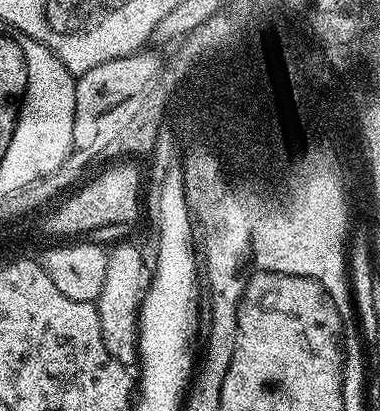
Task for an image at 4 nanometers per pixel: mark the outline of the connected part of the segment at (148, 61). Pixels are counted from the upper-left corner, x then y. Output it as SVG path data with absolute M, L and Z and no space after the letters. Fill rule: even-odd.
M139 50L131 56L124 58L112 58L112 62L100 62L100 66L92 66L83 76L77 77L74 81L76 86L76 118L72 126L72 138L74 148L86 148L95 143L98 135L98 123L112 106L120 106L129 98L130 93L140 90L161 70L163 57L157 56L151 50Z

